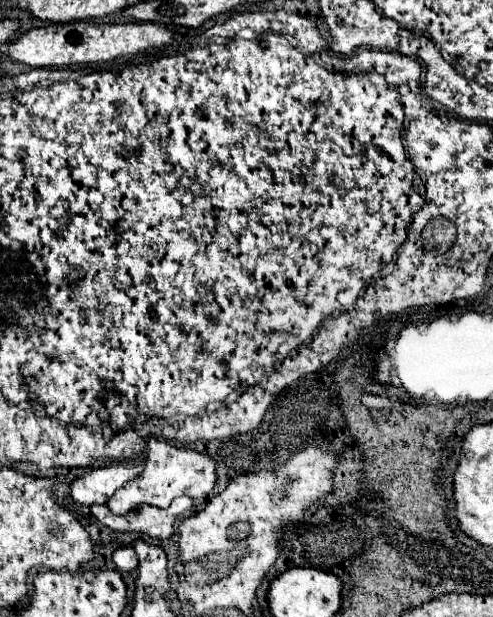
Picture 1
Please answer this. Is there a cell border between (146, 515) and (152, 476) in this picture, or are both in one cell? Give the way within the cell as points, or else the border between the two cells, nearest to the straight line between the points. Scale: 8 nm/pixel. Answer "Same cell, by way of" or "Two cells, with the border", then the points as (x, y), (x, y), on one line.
Two cells, with the border (106, 505), (113, 514), (123, 515), (145, 504), (165, 509), (171, 505), (175, 498), (181, 496), (192, 498), (196, 503)

